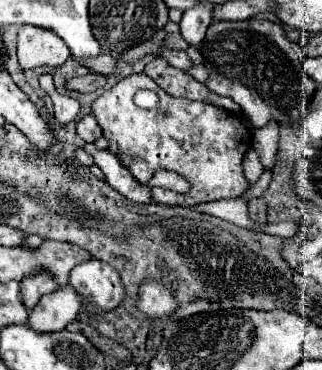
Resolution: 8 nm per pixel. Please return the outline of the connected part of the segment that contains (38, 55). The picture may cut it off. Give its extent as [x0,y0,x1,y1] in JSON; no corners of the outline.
[17,25,69,69]

